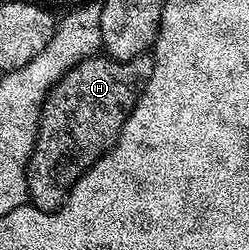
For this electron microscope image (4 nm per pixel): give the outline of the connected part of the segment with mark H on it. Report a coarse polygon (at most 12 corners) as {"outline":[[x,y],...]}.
{"outline":[[85,58],[42,105],[28,198],[61,208],[153,71]]}

